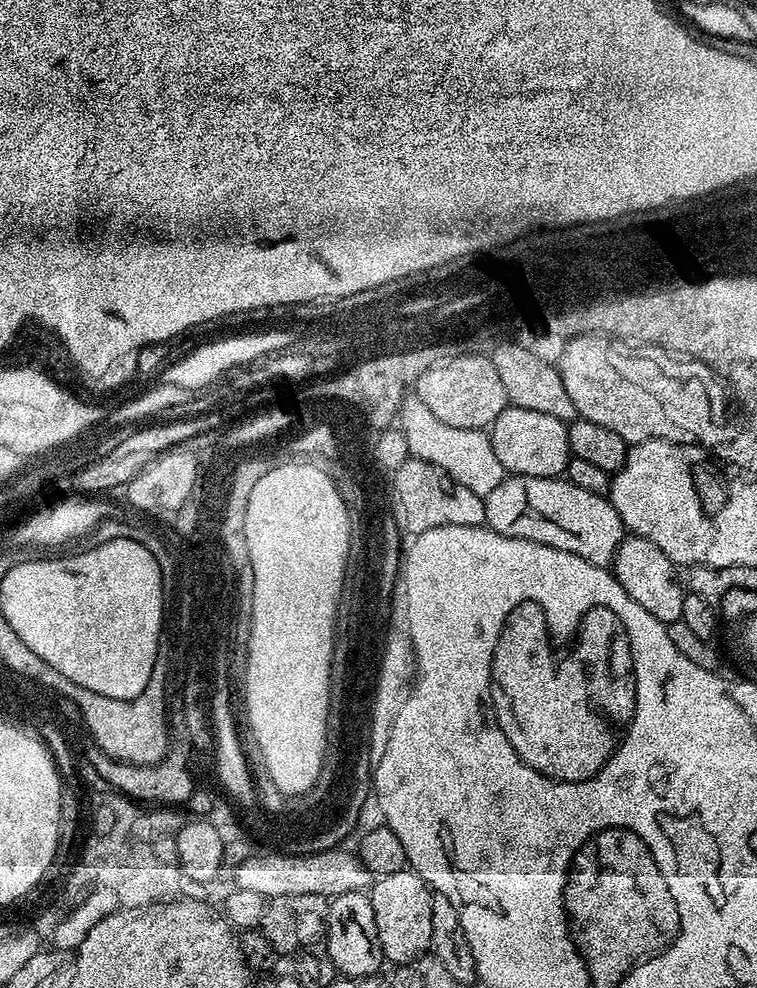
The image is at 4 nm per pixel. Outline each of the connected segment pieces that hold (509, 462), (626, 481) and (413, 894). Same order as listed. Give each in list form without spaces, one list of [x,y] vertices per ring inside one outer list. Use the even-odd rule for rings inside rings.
[[[509,406],[504,408],[502,414],[498,414],[496,421],[490,425],[488,438],[494,448],[494,454],[498,456],[498,462],[502,462],[505,473],[514,476],[555,476],[560,478],[568,471],[570,459],[568,424],[550,414],[538,414],[538,410]]]
[[[664,439],[633,445],[623,466],[609,481],[608,497],[625,529],[654,542],[677,566],[692,556],[692,540],[700,532],[700,504],[695,504],[696,492],[692,492],[692,480],[688,480],[688,452],[696,452],[699,447],[672,440],[672,448],[664,452]]]
[[[411,870],[391,872],[379,877],[371,885],[370,899],[374,906],[374,926],[378,930],[378,942],[389,965],[399,966],[419,961],[432,946],[430,926],[430,902],[433,891],[424,879]]]

